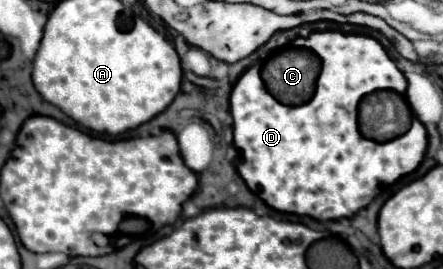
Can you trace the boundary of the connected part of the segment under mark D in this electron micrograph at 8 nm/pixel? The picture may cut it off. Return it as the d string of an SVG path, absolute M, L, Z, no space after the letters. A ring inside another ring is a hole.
M339 31L313 33L305 39L295 39L297 47L311 49L319 55L323 67L317 79L315 95L297 107L279 103L261 83L259 65L249 67L237 81L231 93L231 115L233 115L233 133L237 149L237 171L245 179L247 187L259 195L269 207L295 215L309 215L319 221L353 217L357 211L367 207L385 185L395 183L399 177L413 173L425 157L427 151L427 131L425 127L411 127L405 135L395 137L385 143L367 139L359 131L357 107L363 95L377 89L393 89L405 93L407 79L389 59L379 41L367 35L345 35Z

